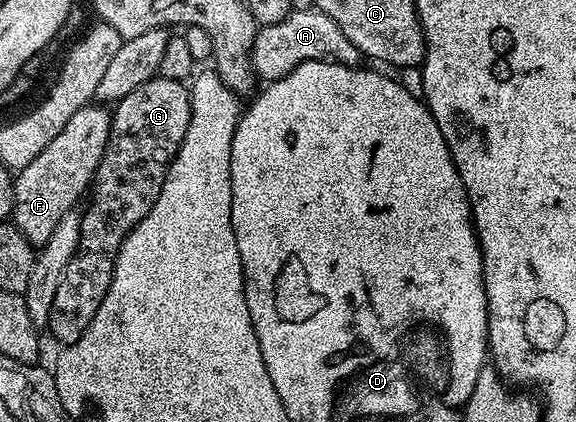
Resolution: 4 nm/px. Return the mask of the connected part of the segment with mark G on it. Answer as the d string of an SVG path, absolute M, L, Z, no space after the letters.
M155 76L141 87L129 91L125 99L114 102L111 115L111 130L109 131L109 143L105 147L105 155L101 159L99 169L95 173L93 188L90 190L91 202L87 210L81 213L81 235L77 243L77 251L73 259L69 259L69 267L63 269L63 282L57 287L57 295L51 304L49 319L46 328L60 342L60 346L71 345L89 327L93 315L97 315L97 307L105 299L109 291L109 283L113 279L115 260L119 254L121 243L149 215L153 203L157 203L157 195L161 195L161 187L165 183L167 166L171 158L177 155L181 143L185 139L185 131L191 122L191 90L184 82L165 79Z

